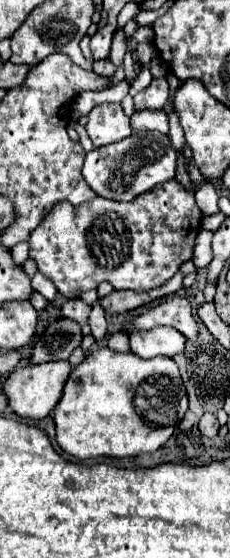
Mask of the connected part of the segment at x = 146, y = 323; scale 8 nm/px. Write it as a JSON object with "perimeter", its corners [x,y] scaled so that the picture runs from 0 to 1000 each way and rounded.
{"perimeter":[[[735,530],[700,545],[639,552],[622,563],[570,570],[535,581],[552,595],[570,591],[657,591],[674,584],[743,584],[778,591],[813,609],[865,606],[857,573],[839,570],[839,548],[804,530]]]}

